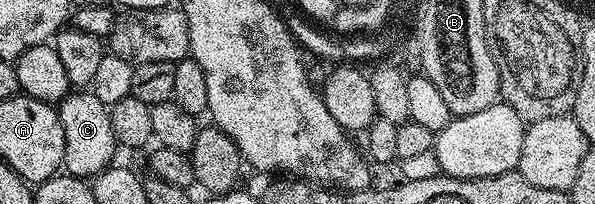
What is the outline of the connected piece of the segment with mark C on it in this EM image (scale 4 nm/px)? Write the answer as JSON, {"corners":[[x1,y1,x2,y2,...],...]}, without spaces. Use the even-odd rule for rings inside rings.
{"corners":[[81,88,70,92,56,107,59,124,63,124,63,144,65,145,64,173,71,178,92,180,97,174,103,173,108,166,114,165,113,158,119,153,115,140,115,132,111,132,111,116,109,107,99,100,88,89]]}

